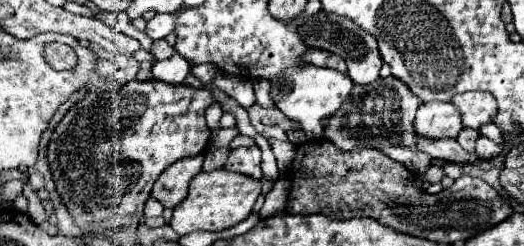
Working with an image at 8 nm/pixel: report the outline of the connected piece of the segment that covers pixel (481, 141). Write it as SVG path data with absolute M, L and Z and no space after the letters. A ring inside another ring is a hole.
M479 137L475 151L483 159L493 159L493 157L497 157L497 155L501 155L505 151L505 145L503 143L495 143L495 141L487 139L487 137Z

